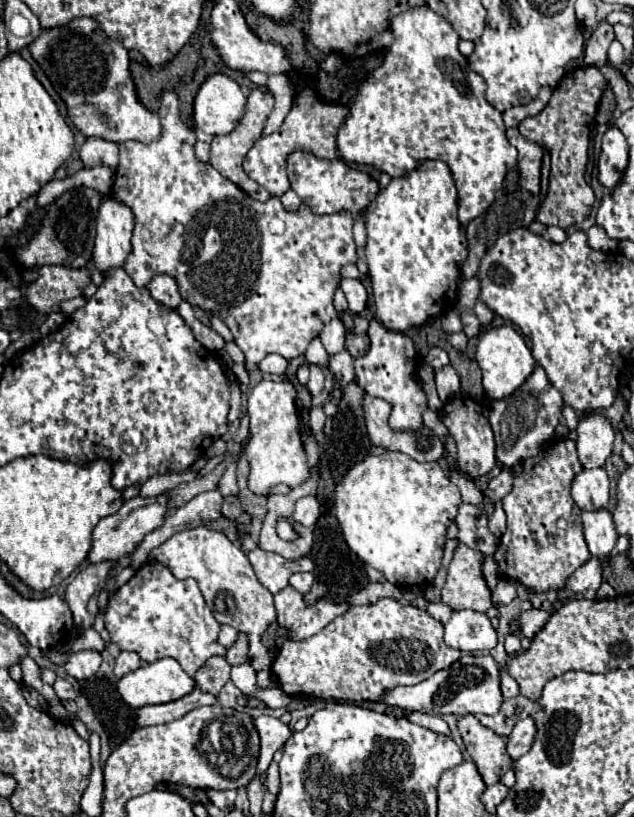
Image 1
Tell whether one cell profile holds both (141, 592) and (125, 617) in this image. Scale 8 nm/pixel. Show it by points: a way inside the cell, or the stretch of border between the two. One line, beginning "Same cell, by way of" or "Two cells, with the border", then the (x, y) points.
Same cell, by way of (149, 601), (136, 626)

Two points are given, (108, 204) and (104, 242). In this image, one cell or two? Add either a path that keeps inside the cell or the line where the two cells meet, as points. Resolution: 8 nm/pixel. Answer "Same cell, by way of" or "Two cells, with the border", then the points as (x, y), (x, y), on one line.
Same cell, by way of (102, 231)

